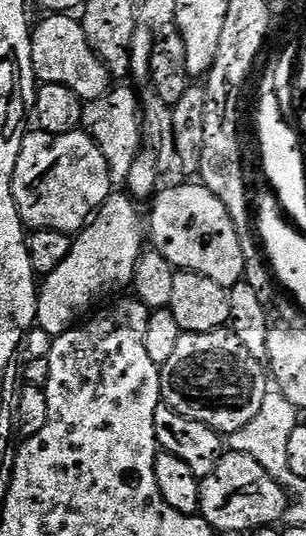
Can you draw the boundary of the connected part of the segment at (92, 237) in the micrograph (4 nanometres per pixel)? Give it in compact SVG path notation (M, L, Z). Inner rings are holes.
M125 193L110 195L92 222L72 240L65 262L44 276L37 296L36 326L42 327L49 337L74 330L75 324L82 318L80 315L94 310L92 307L96 299L111 294L124 283L132 284L138 260L143 254L141 215L132 202L136 203ZM72 263L73 267L69 267Z

